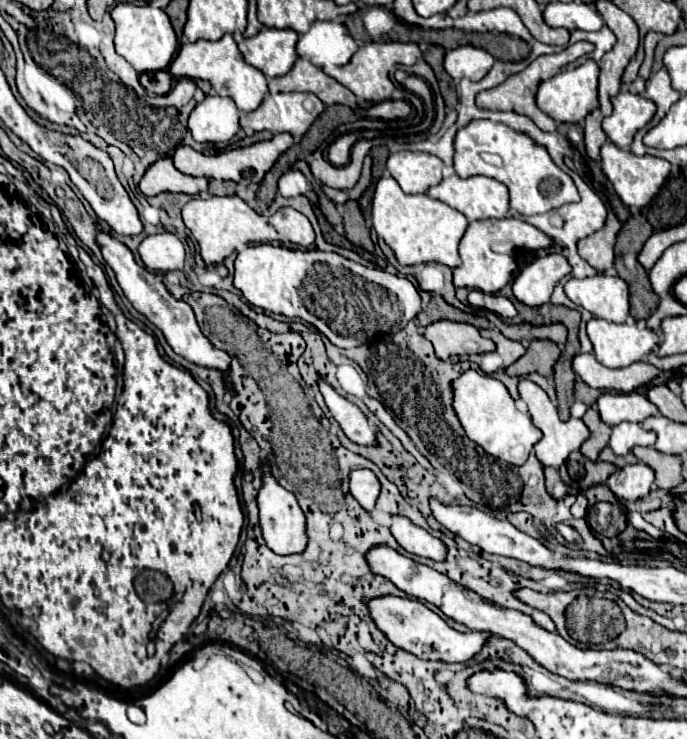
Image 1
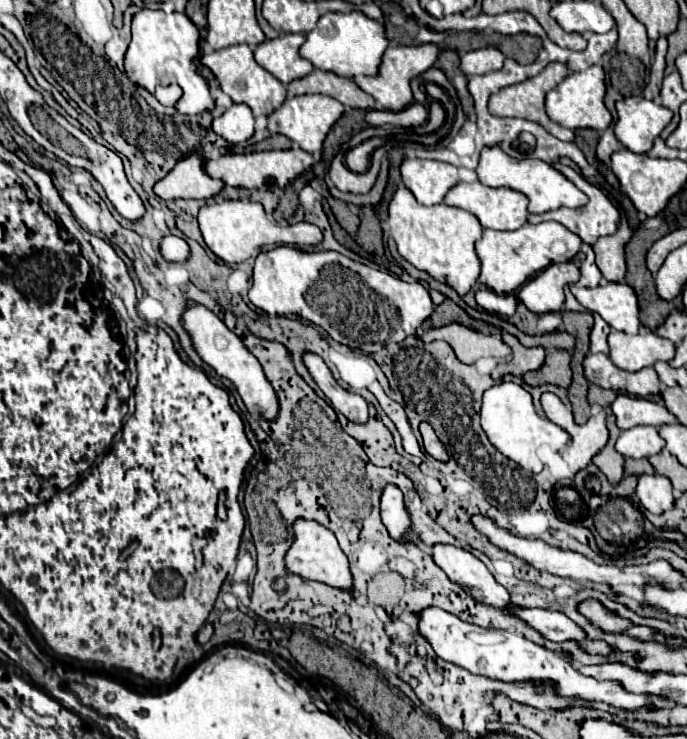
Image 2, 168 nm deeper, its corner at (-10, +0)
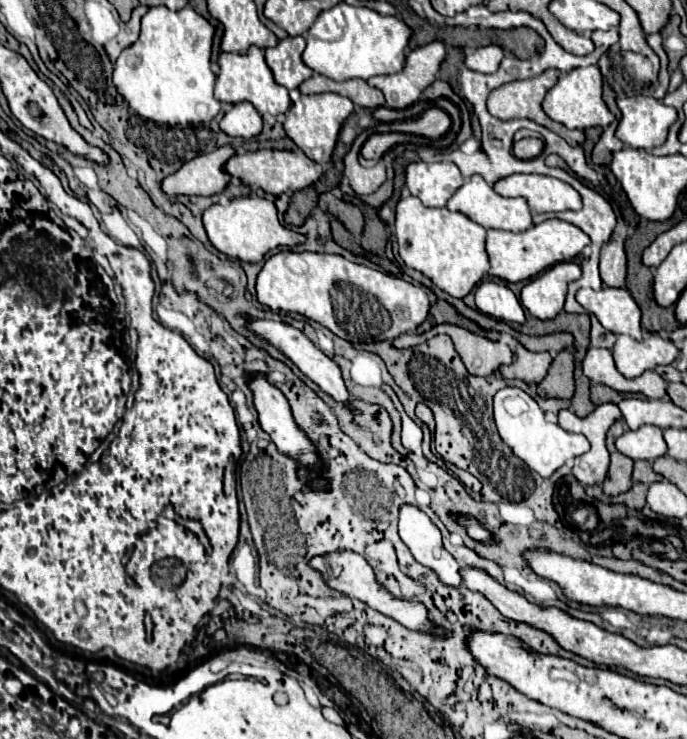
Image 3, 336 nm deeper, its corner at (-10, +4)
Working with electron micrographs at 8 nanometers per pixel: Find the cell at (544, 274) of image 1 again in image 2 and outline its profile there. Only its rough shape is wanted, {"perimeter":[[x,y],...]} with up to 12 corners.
{"perimeter":[[573,262],[533,276],[519,300],[533,314],[563,312],[563,288],[579,280]]}

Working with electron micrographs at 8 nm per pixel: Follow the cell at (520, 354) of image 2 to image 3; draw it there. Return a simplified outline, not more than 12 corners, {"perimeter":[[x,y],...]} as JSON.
{"perimeter":[[515,346],[515,358],[501,366],[503,378],[541,382],[551,366],[549,352]]}

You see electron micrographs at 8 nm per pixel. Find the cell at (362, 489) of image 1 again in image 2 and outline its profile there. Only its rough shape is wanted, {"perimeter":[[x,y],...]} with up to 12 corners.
{"perimeter":[[397,486],[381,494],[381,520],[393,540],[419,544]]}

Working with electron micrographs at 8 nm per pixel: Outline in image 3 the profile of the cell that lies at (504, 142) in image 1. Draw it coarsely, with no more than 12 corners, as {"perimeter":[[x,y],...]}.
{"perimeter":[[511,174],[493,184],[523,196],[531,212],[579,210],[579,192],[543,174]]}

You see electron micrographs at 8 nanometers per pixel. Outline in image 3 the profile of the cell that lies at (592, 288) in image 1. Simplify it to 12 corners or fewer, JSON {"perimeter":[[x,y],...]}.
{"perimeter":[[579,288],[577,302],[613,334],[643,338],[627,288]]}

